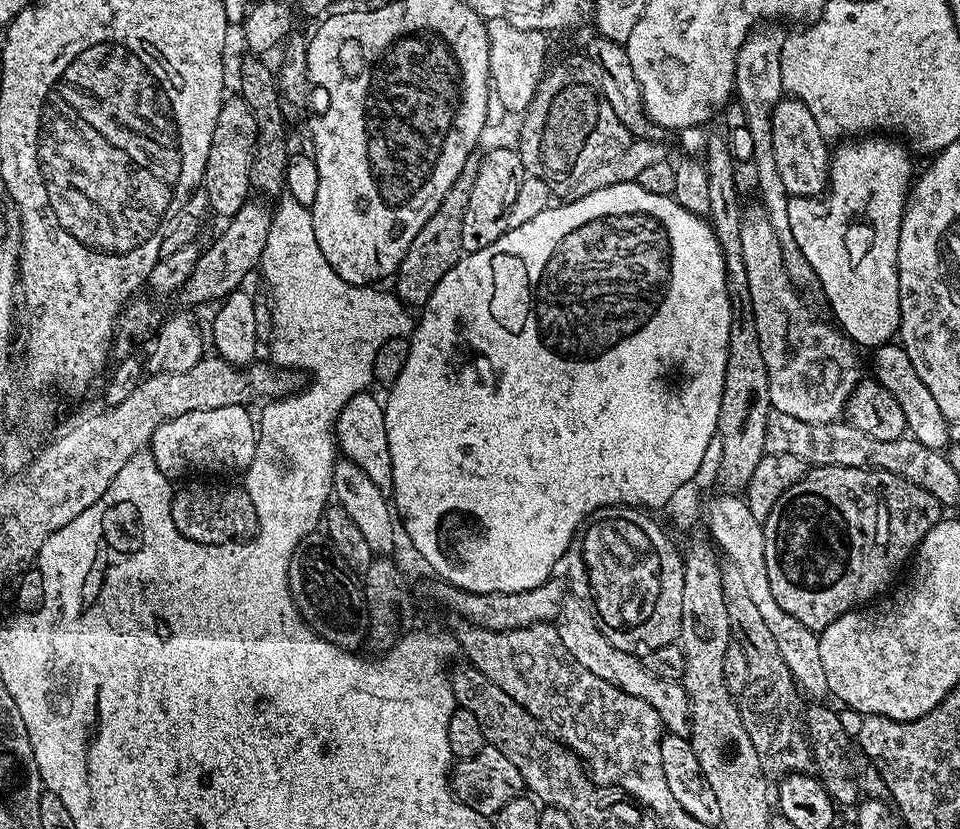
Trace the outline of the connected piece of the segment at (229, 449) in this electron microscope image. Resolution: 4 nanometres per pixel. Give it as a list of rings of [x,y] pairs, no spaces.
[[[243,404],[218,406],[218,410],[190,410],[162,422],[152,435],[150,451],[158,470],[175,478],[183,472],[237,472],[250,466],[258,435],[254,416]]]

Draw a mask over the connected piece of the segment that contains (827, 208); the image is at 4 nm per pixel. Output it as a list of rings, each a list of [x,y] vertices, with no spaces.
[[[868,134],[849,140],[852,140],[849,144],[840,144],[837,148],[835,145],[831,153],[829,182],[823,194],[792,196],[789,199],[790,231],[794,234],[794,242],[798,242],[798,250],[802,250],[803,257],[814,270],[816,284],[824,291],[840,331],[849,340],[858,342],[861,349],[873,350],[889,343],[900,327],[898,238],[908,194],[914,183],[914,171],[912,160],[908,157],[909,149],[899,139],[884,134]]]

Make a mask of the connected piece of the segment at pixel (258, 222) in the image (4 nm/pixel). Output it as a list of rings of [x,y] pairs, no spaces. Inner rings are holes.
[[[249,199],[248,203],[238,210],[227,221],[224,233],[213,242],[209,248],[201,251],[198,262],[194,266],[194,274],[180,289],[179,299],[188,304],[208,304],[211,300],[223,301],[230,293],[244,284],[243,280],[253,271],[259,269],[262,250],[266,250],[266,237],[270,235],[270,222],[272,221],[272,208],[264,205],[263,199]]]

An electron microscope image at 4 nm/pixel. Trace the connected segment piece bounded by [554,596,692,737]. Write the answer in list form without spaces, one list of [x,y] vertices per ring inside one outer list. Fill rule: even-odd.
[[[565,597],[554,623],[566,650],[590,674],[598,674],[598,678],[602,678],[602,682],[610,682],[610,686],[614,686],[626,694],[634,694],[634,698],[642,698],[642,702],[650,702],[650,706],[654,706],[654,710],[658,710],[660,720],[666,725],[667,731],[671,735],[683,737],[689,735],[692,711],[681,681],[658,678],[657,675],[650,674],[650,671],[646,670],[646,666],[641,664],[641,657],[637,653],[618,650],[618,646],[611,644],[601,634],[590,612],[576,597]]]

